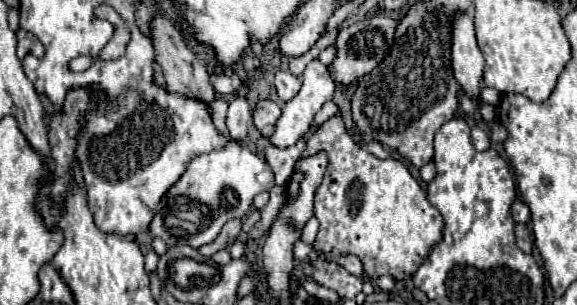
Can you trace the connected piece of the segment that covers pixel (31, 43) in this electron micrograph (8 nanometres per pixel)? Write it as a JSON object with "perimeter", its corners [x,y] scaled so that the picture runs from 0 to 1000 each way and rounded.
{"perimeter":[[[31,95],[28,115],[31,115],[31,187],[35,193],[42,193],[49,174],[59,174],[66,187],[76,180],[76,154],[69,148],[69,134],[59,115],[52,115],[42,95]]]}

